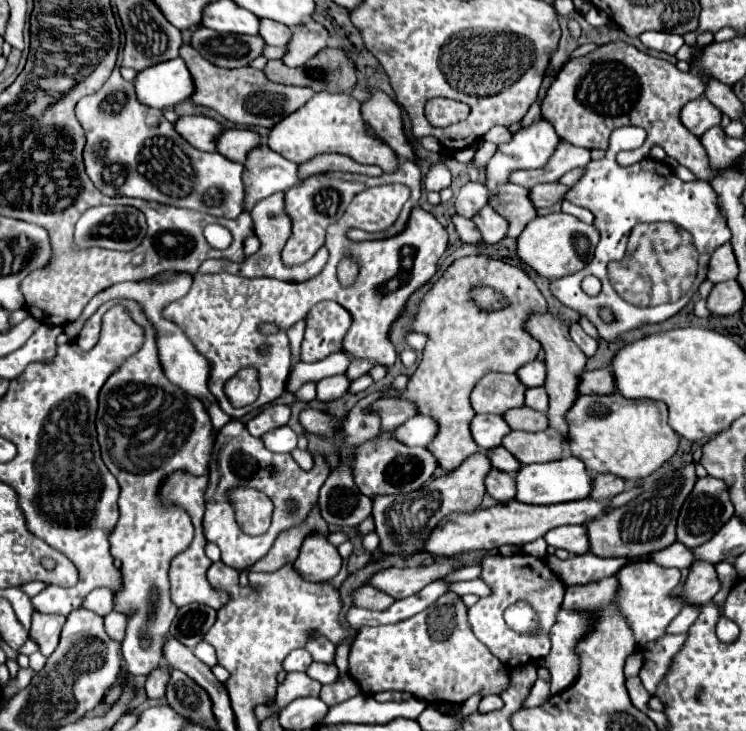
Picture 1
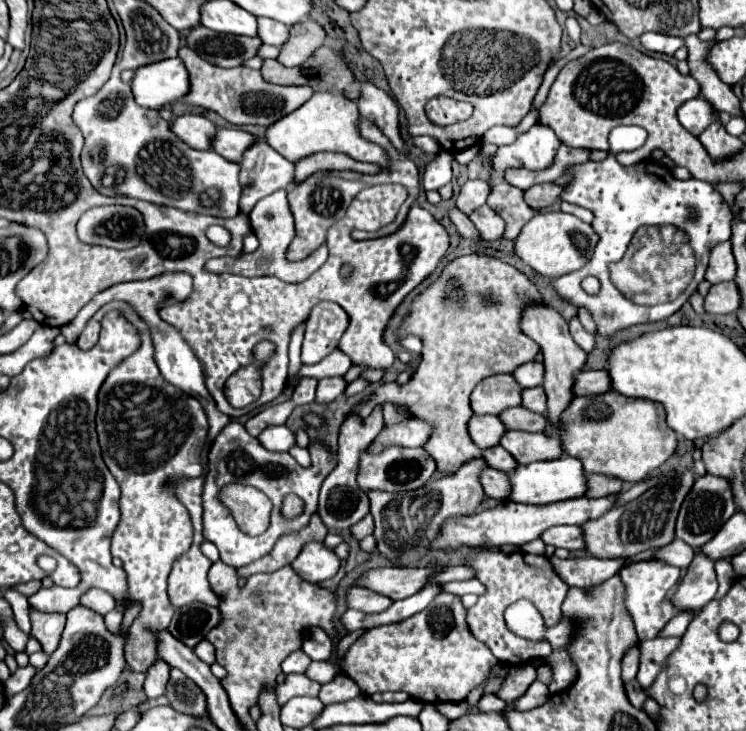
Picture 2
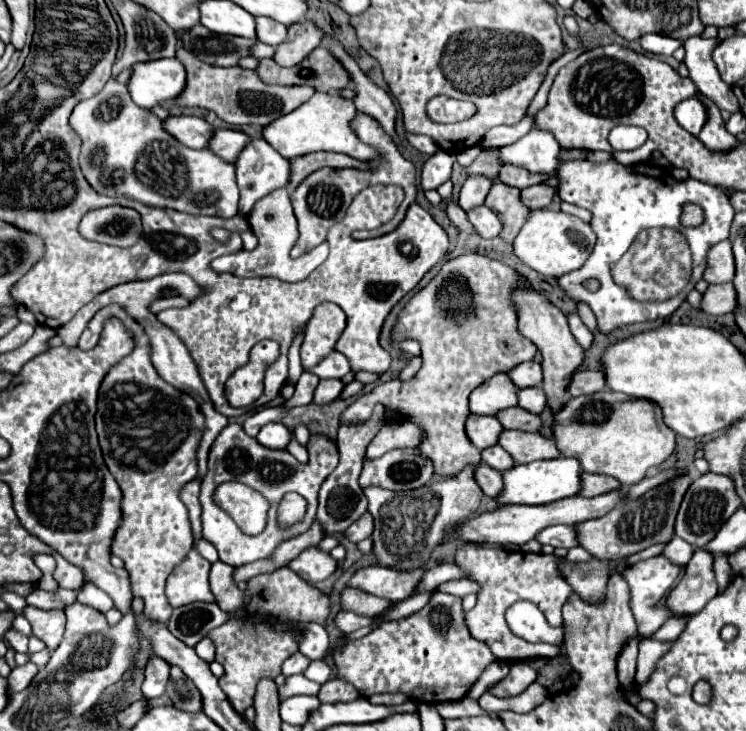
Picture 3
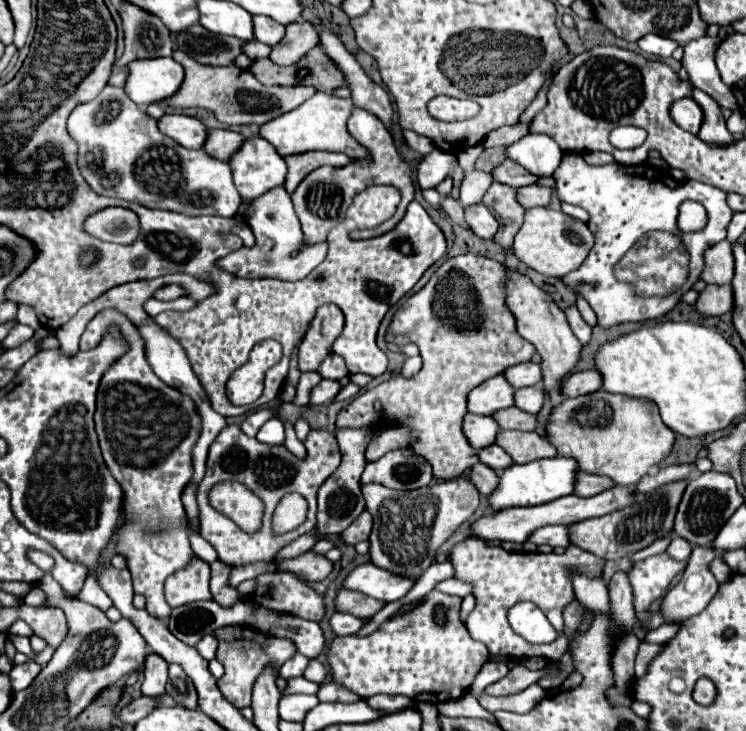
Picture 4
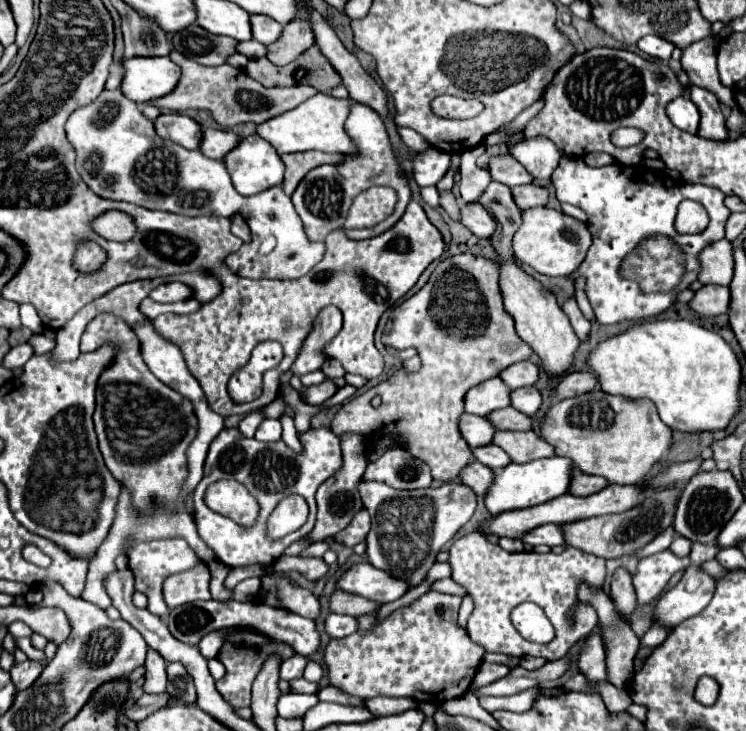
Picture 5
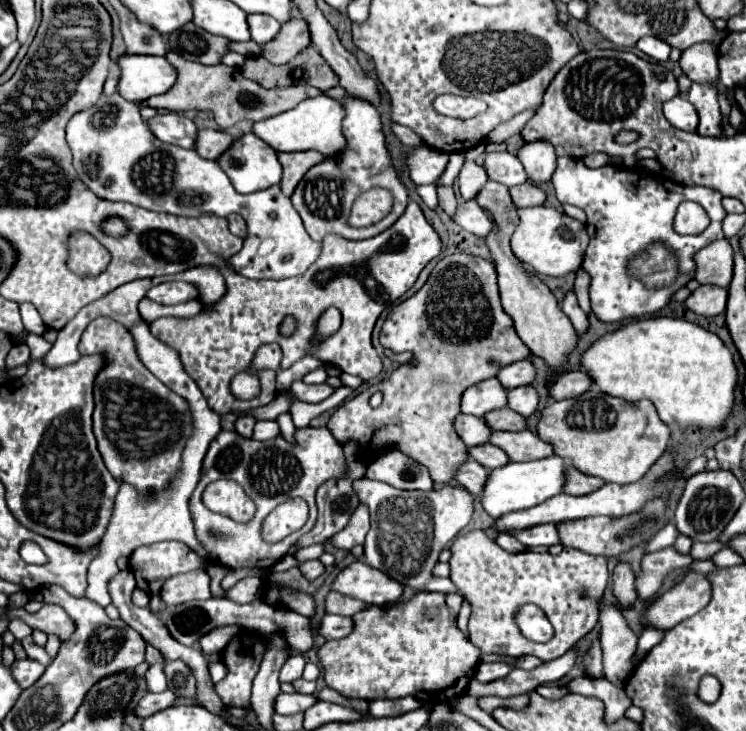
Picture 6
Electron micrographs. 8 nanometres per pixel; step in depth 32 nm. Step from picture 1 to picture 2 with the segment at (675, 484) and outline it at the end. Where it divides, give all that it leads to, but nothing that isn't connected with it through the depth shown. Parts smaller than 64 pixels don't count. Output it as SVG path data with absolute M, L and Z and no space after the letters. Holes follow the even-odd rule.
M690 470L670 474L664 478L664 482L646 490L640 498L626 504L616 504L598 520L588 520L586 524L582 524L586 550L590 552L590 556L596 558L630 558L648 548L662 548L670 544L674 540L674 524L680 504L692 484L694 476Z

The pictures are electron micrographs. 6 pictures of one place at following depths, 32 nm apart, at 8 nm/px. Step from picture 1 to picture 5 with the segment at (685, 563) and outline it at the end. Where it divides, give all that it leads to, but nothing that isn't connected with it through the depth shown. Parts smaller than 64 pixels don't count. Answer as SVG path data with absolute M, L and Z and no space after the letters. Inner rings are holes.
M676 536L670 548L672 548L672 552L676 552L678 556L688 556L688 554L690 554L690 546L692 546L692 542L690 542L688 538Z

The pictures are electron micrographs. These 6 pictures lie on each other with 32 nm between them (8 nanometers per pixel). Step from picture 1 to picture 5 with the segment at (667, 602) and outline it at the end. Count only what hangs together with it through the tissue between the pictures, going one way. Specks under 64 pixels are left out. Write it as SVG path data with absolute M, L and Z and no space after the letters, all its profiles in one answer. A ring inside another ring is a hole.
M664 550L664 552L642 558L636 574L632 576L638 604L648 604L656 600L662 594L670 576L678 570L686 570L688 562L690 562L688 556L680 558L672 550Z

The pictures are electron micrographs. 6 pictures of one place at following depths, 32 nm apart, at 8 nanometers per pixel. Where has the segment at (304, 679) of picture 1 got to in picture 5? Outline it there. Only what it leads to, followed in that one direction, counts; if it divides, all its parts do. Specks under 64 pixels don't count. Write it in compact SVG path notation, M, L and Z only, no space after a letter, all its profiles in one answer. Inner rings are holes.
M304 678L292 680L290 686L292 686L292 692L300 692L300 694L316 694L316 690L318 690L316 682L308 682L308 680L304 680Z

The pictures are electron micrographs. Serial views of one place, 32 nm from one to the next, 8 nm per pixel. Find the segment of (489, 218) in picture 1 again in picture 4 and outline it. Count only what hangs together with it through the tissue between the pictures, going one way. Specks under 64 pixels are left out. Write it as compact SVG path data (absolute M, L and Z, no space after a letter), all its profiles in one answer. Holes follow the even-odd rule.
M484 204L466 206L464 208L464 220L468 222L468 228L480 238L492 238L498 230L496 216Z

